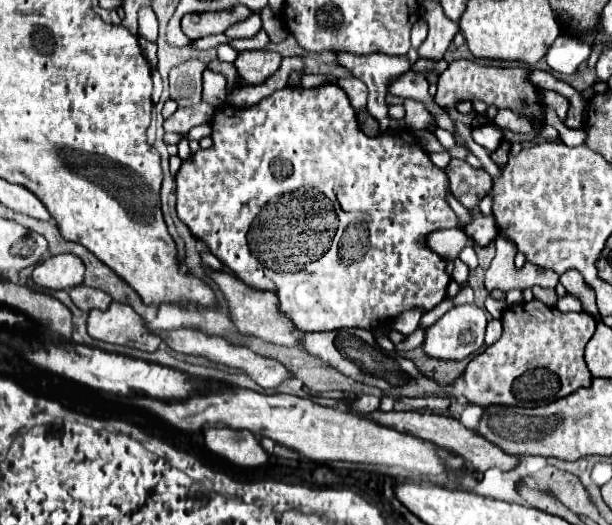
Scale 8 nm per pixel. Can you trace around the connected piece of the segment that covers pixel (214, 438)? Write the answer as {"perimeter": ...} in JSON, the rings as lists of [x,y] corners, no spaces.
{"perimeter":[[[227,426],[209,428],[205,430],[205,444],[211,452],[241,468],[259,468],[269,458],[249,430],[233,430]]]}

